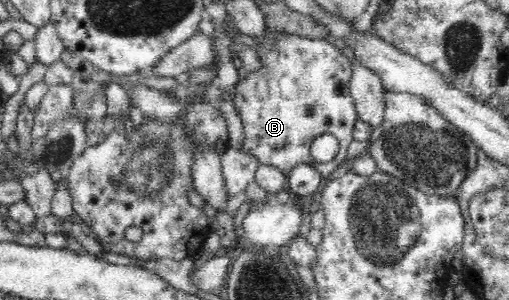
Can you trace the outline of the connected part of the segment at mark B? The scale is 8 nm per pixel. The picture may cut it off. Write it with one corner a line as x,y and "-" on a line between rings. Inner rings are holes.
279,33
268,34
263,39
255,39
255,51
262,59
264,68
257,73
249,74
247,78
239,80
235,86
233,104
245,130
243,151
249,152
261,161
261,164
275,166
285,174
297,166
305,163
313,166
324,179
345,161
347,149
354,141
355,122
359,120
354,98
350,93
352,67
349,58
343,56
341,49
323,39
309,39
298,35
-
329,134
339,141
339,150
327,162
313,159
311,148
315,138

